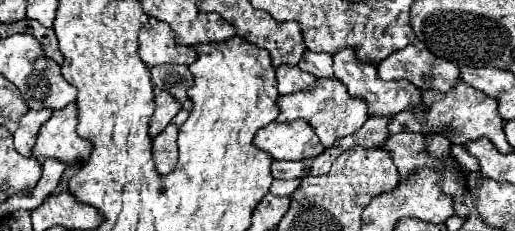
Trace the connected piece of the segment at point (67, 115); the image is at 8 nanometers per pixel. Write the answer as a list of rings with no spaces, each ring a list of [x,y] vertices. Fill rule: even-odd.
[[[68,104],[62,110],[54,110],[52,120],[40,128],[38,140],[32,148],[32,156],[38,162],[56,158],[66,166],[86,162],[92,150],[90,142],[76,134],[76,104]]]

